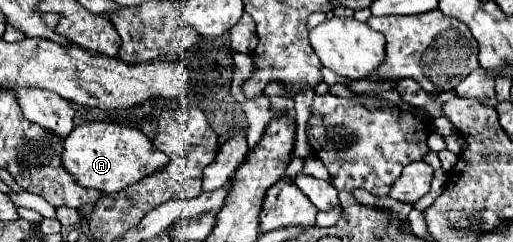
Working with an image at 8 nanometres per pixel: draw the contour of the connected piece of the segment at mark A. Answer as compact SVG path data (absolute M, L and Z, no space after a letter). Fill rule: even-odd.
M85 122L75 126L63 142L63 166L85 188L99 188L107 194L119 192L129 184L153 174L167 164L167 154L159 152L141 132L117 122Z

